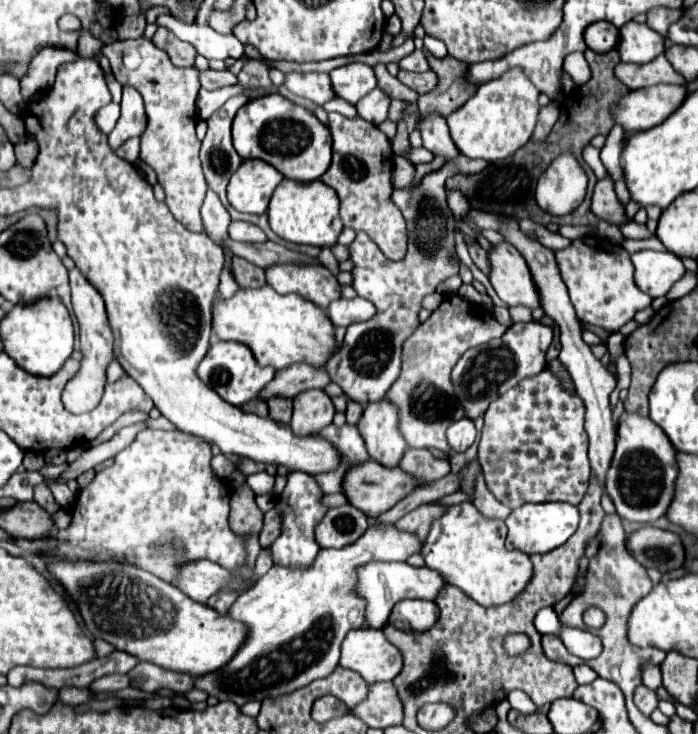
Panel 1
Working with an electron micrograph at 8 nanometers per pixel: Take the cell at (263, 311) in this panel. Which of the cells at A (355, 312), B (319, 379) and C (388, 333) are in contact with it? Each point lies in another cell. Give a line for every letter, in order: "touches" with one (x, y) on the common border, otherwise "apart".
A: touches (329, 319)
B: touches (300, 362)
C: touches (329, 358)

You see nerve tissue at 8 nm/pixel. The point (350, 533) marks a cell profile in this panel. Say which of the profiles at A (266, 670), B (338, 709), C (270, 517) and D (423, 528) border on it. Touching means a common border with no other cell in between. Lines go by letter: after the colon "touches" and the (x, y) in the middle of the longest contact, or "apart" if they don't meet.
A: touches (348, 543)
B: apart
C: apart
D: apart

